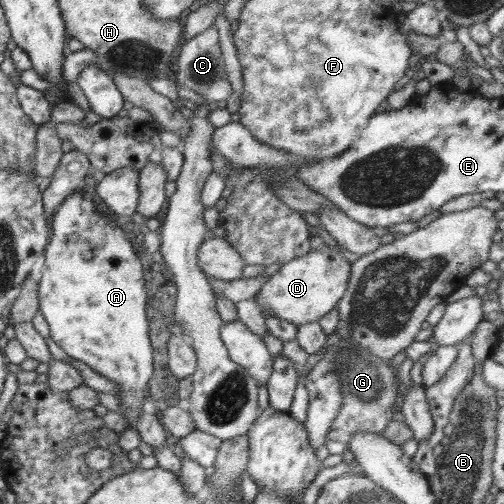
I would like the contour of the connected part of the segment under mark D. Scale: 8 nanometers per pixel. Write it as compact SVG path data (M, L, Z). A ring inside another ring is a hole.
M311 249L304 256L284 263L252 300L259 304L263 314L279 316L298 327L318 321L336 307L346 294L350 276L351 264L344 255L332 249Z

